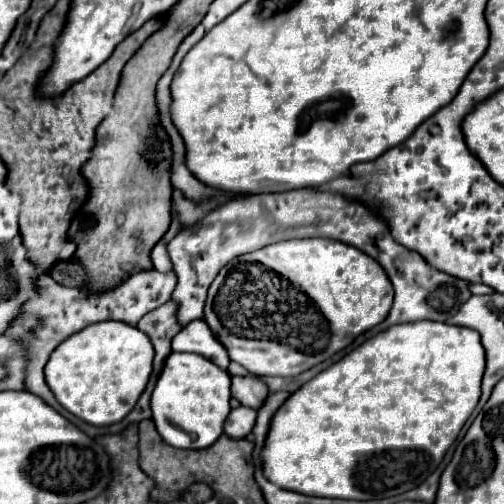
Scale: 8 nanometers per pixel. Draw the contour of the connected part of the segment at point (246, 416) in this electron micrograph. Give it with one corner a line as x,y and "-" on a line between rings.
240,406
240,408
230,412
230,416
228,416
226,424
224,424
224,434
230,440
242,440
252,432
254,422
256,422
256,412
252,408

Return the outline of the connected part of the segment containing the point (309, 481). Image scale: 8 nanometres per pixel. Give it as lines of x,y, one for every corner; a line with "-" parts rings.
410,322
410,324
398,324
388,328
386,332
380,332
372,340
364,342
350,354
346,354
340,362
332,364
324,372
320,372
316,378
306,382
300,390
296,390
286,404
274,414
270,432
266,438
266,446
262,450
262,466
264,474
268,480
278,484
284,490
294,490
298,494
306,496
324,496
324,498
346,498
346,500
374,500
374,498
388,498
396,494
404,494
410,488
416,488
416,476
418,484
430,476
442,462
446,450
454,444
458,438
462,426
470,418
472,410
476,408
480,400
480,382
482,374
486,368
486,358
484,358
484,346
480,344
480,334
472,328
462,328
462,326
450,326
444,322

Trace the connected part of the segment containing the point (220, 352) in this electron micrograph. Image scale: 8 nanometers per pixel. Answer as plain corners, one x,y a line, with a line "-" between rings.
194,320
188,326
184,326
178,332
178,336
174,336
172,350
200,354
200,356
212,360
214,364
218,364
222,370
226,370
230,364
226,348
222,348
222,344
210,332
210,328
208,328
208,324
204,324
204,320

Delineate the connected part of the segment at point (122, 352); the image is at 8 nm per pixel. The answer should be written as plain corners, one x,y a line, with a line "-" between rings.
102,322
64,340
52,352
44,374
56,400
68,412
92,426
110,426
136,406
148,384
152,360
154,346
142,330
122,322

